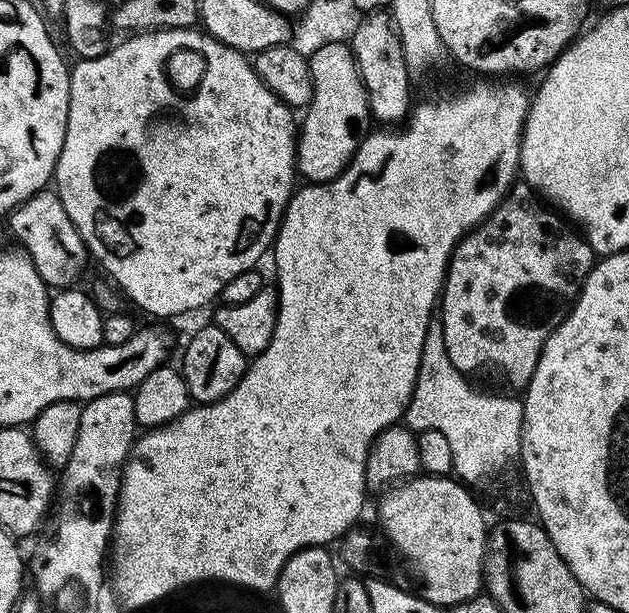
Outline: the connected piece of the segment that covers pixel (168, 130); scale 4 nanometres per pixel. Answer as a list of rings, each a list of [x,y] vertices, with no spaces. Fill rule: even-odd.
[[[183,27],[183,28],[182,28],[182,29],[170,29],[170,30],[169,30],[169,31],[142,31],[142,32],[139,32],[139,33],[132,33],[132,34],[129,34],[129,35],[128,35],[128,36],[127,36],[127,37],[124,37],[124,38],[121,38],[121,39],[124,39],[124,40],[122,40],[122,41],[121,41],[121,43],[120,43],[120,44],[118,44],[118,45],[117,45],[117,47],[116,47],[116,44],[115,44],[115,45],[112,45],[112,46],[109,46],[109,48],[108,48],[108,50],[106,50],[106,51],[104,51],[104,52],[102,52],[102,53],[101,53],[101,55],[99,55],[99,56],[98,56],[98,57],[94,57],[94,58],[93,58],[93,59],[80,59],[80,60],[79,60],[79,62],[77,62],[77,63],[76,63],[76,64],[75,64],[75,66],[73,66],[73,67],[72,67],[72,69],[73,69],[73,70],[74,70],[74,71],[75,71],[75,73],[76,73],[76,79],[74,79],[74,78],[72,78],[72,77],[71,77],[71,76],[70,76],[70,75],[69,75],[69,76],[68,76],[68,124],[67,124],[67,125],[66,125],[66,137],[65,137],[65,138],[64,138],[64,144],[63,144],[63,145],[62,145],[62,153],[61,153],[61,154],[60,154],[60,156],[59,156],[59,157],[58,157],[58,161],[57,161],[57,162],[56,162],[56,173],[55,173],[55,176],[54,176],[54,190],[55,190],[55,192],[56,192],[56,194],[57,194],[57,195],[59,195],[59,196],[60,196],[60,200],[61,200],[61,201],[62,201],[62,205],[63,205],[63,206],[64,206],[64,208],[65,208],[65,209],[66,209],[66,213],[67,213],[67,214],[68,214],[68,216],[69,216],[69,217],[70,217],[70,221],[74,221],[74,225],[75,225],[75,226],[76,226],[76,227],[77,227],[77,229],[79,229],[79,230],[80,230],[80,236],[81,236],[81,237],[82,237],[82,238],[83,238],[83,239],[84,239],[84,244],[85,244],[85,245],[86,245],[86,246],[87,246],[87,247],[88,247],[88,254],[89,254],[89,256],[91,256],[91,258],[92,258],[92,259],[93,259],[93,260],[95,260],[95,262],[96,262],[96,259],[97,259],[97,261],[98,261],[98,262],[100,262],[100,263],[101,263],[101,265],[102,265],[102,266],[104,266],[104,267],[105,267],[105,269],[106,269],[106,270],[108,270],[108,271],[109,271],[109,273],[110,273],[110,274],[112,274],[112,275],[113,275],[113,277],[114,277],[114,278],[116,278],[116,283],[117,283],[117,285],[116,285],[116,284],[115,284],[115,286],[116,286],[116,287],[117,287],[117,288],[119,288],[119,290],[120,290],[120,291],[121,291],[121,292],[123,292],[123,294],[124,294],[124,295],[125,295],[125,296],[127,296],[127,295],[126,295],[126,294],[128,294],[128,295],[129,295],[129,297],[130,297],[130,298],[132,298],[132,299],[133,299],[133,301],[134,301],[134,302],[136,302],[136,303],[137,303],[137,305],[138,305],[138,306],[140,306],[140,307],[141,307],[141,309],[142,309],[142,310],[144,310],[144,311],[145,311],[145,313],[146,313],[146,314],[148,314],[148,315],[157,315],[157,317],[158,317],[158,318],[160,318],[160,319],[168,319],[168,318],[170,318],[170,317],[171,317],[171,315],[184,315],[184,314],[186,314],[186,313],[187,313],[187,311],[196,311],[196,310],[198,310],[198,309],[199,309],[199,307],[204,307],[204,306],[206,306],[206,305],[207,305],[207,303],[208,303],[208,302],[210,302],[210,301],[211,301],[211,299],[212,299],[212,298],[214,298],[214,297],[215,297],[215,295],[216,295],[216,298],[217,298],[217,296],[219,296],[219,295],[220,295],[220,294],[221,294],[221,292],[223,292],[223,289],[224,289],[224,286],[226,286],[226,285],[227,285],[227,283],[228,283],[228,282],[229,282],[229,281],[230,281],[230,280],[232,280],[232,279],[233,279],[233,278],[234,278],[234,277],[238,277],[238,273],[242,273],[242,272],[243,272],[243,271],[251,271],[251,270],[253,270],[253,268],[255,268],[255,267],[256,267],[256,266],[257,266],[257,264],[256,264],[256,262],[258,262],[258,261],[259,261],[259,259],[260,259],[260,258],[262,258],[262,257],[263,257],[263,255],[264,255],[264,254],[266,254],[266,253],[267,253],[267,251],[268,251],[268,254],[269,254],[269,251],[270,251],[270,248],[271,248],[271,247],[272,247],[272,246],[273,246],[273,244],[275,244],[275,242],[276,242],[276,232],[277,232],[277,231],[279,231],[279,230],[280,230],[280,221],[281,221],[281,219],[283,219],[283,218],[284,218],[284,211],[285,211],[285,210],[286,210],[286,209],[287,209],[287,208],[288,208],[288,203],[289,203],[289,201],[290,201],[290,200],[292,200],[292,196],[293,196],[293,194],[294,194],[294,186],[293,186],[293,187],[292,187],[292,182],[294,182],[294,181],[295,181],[295,179],[298,179],[298,172],[297,172],[297,169],[296,169],[296,141],[297,141],[297,138],[298,138],[298,119],[297,119],[297,116],[296,116],[296,119],[295,119],[295,117],[294,117],[294,116],[292,116],[292,115],[295,115],[295,114],[294,114],[294,111],[293,111],[293,108],[290,108],[290,107],[287,107],[287,106],[286,106],[286,104],[284,104],[284,102],[282,102],[282,100],[280,100],[280,98],[279,98],[279,97],[277,97],[277,95],[275,95],[275,94],[274,94],[274,93],[273,93],[273,92],[272,92],[272,91],[271,91],[271,89],[269,89],[269,87],[267,87],[267,85],[265,85],[265,83],[263,83],[263,81],[261,81],[261,80],[260,80],[260,78],[259,78],[259,77],[258,77],[258,73],[257,73],[257,72],[256,72],[256,68],[255,68],[255,66],[253,66],[253,64],[252,64],[252,63],[251,63],[251,62],[250,62],[250,59],[249,59],[249,56],[248,56],[248,55],[247,55],[247,54],[245,54],[245,52],[242,52],[242,51],[235,51],[235,50],[234,50],[234,49],[233,49],[233,48],[232,48],[232,47],[227,47],[227,46],[226,46],[226,44],[225,44],[225,43],[219,43],[219,42],[218,42],[218,41],[217,41],[217,40],[216,40],[216,39],[214,39],[214,38],[212,38],[212,36],[211,36],[211,35],[209,35],[209,34],[207,34],[207,33],[205,33],[205,32],[204,32],[204,31],[203,31],[203,30],[200,30],[200,29],[189,29],[189,28],[187,28],[187,27]]]

